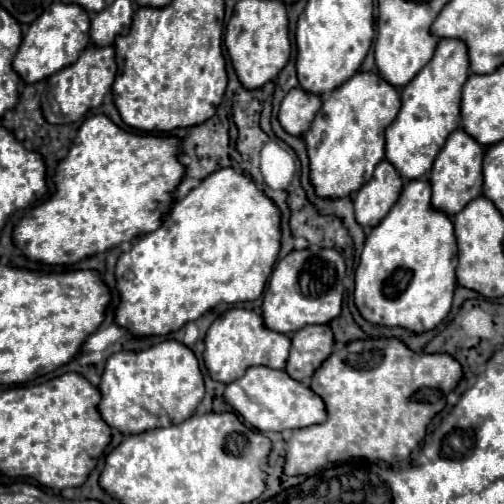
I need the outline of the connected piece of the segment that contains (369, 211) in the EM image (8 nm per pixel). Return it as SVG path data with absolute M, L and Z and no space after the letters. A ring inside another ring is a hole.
M381 161L369 183L365 183L353 197L355 219L361 227L377 227L399 199L403 179L389 161Z

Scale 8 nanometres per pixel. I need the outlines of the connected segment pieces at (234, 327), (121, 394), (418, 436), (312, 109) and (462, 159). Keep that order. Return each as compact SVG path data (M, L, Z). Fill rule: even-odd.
M229 309L213 321L213 325L205 335L203 361L213 381L231 383L233 379L239 379L245 373L245 369L253 365L283 369L285 359L289 357L289 347L291 347L289 337L263 327L261 315L247 309Z
M169 339L139 353L121 351L111 355L101 375L99 391L101 403L97 411L103 421L123 435L135 435L189 419L203 399L205 385L193 351Z
M391 337L391 339L365 339L365 341L353 341L353 343L343 345L343 349L333 351L333 353L321 363L321 367L315 369L315 373L313 373L313 377L311 377L311 383L309 383L309 389L311 389L313 393L317 393L317 395L323 399L323 403L325 403L327 421L321 423L321 425L311 425L311 427L295 429L295 431L293 431L291 439L287 441L287 449L285 449L283 473L285 473L285 475L309 475L309 473L325 467L327 463L345 461L345 459L351 459L351 457L365 457L365 459L371 459L371 461L385 461L385 463L395 463L395 461L407 459L409 453L423 441L429 421L435 417L435 413L439 413L439 411L445 407L445 395L455 389L455 385L459 383L459 379L461 379L461 365L459 365L451 355L413 353L413 351L407 349L401 341L397 341L397 339L393 339L393 337Z
M301 87L291 89L279 109L279 123L281 127L295 137L301 137L311 121L313 115L317 115L317 111L321 109L321 97L319 95L311 95L307 91L303 91Z
M463 129L453 131L453 135L449 135L445 147L439 151L439 155L433 163L433 169L429 173L433 209L453 217L469 201L477 199L481 195L481 187L483 187L481 163L483 163L483 147L475 139L471 139Z

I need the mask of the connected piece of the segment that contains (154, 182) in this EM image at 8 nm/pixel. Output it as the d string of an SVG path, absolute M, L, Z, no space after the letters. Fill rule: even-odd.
M93 115L83 121L69 145L69 153L55 169L55 193L21 217L13 229L13 243L25 253L27 259L53 267L73 265L83 257L109 251L119 243L155 231L161 225L163 215L167 215L173 205L171 193L181 183L183 175L185 169L177 161L175 137L141 137L119 129L105 115Z

